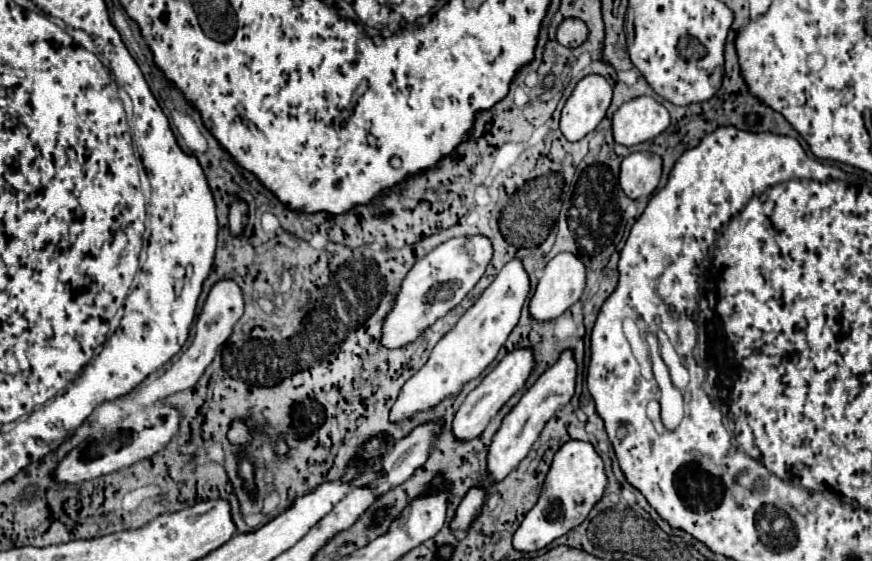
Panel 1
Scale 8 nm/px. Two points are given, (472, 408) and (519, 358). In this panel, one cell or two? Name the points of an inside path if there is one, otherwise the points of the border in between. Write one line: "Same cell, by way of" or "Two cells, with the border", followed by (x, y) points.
Same cell, by way of (510, 382)

